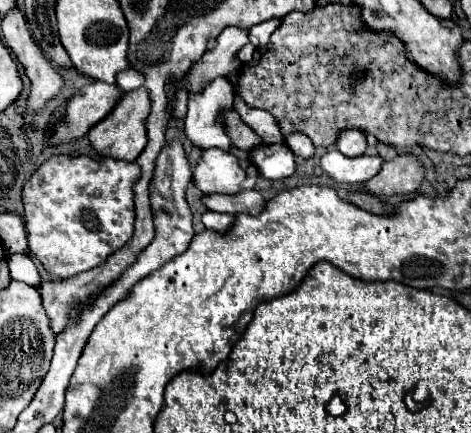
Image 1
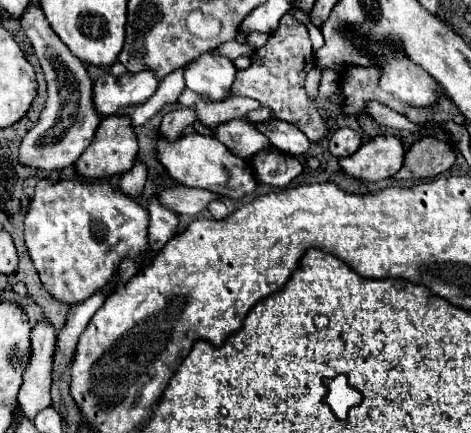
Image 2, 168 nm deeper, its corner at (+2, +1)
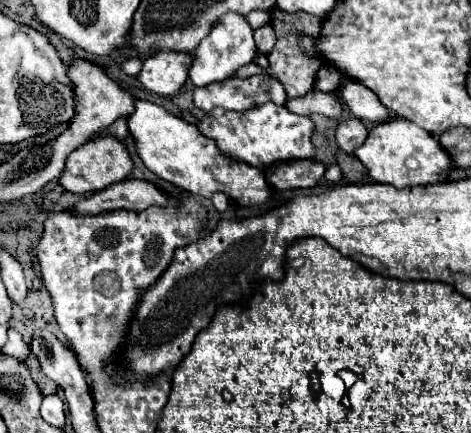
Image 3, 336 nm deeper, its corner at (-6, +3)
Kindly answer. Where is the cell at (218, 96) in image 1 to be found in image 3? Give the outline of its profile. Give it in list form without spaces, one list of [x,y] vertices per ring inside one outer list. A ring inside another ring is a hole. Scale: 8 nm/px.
[[[228,12],[220,18],[220,22],[216,22],[216,26],[212,26],[210,34],[196,48],[194,64],[190,70],[190,80],[194,86],[208,86],[212,82],[222,82],[222,80],[234,76],[234,72],[240,66],[250,64],[254,58],[256,58],[254,30],[250,28],[248,20],[242,14]]]

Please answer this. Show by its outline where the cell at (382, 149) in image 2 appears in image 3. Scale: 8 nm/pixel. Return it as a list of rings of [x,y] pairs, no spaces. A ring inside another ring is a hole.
[[[404,118],[376,124],[370,130],[366,142],[358,146],[354,154],[366,166],[368,176],[374,182],[392,184],[398,190],[406,186],[428,186],[446,182],[448,174],[454,170],[454,162],[448,150],[442,148],[442,144],[432,134],[424,132],[420,126]]]

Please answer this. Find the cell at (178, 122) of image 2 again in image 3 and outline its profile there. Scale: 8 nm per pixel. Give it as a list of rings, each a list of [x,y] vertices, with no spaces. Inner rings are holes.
[[[256,74],[250,78],[228,78],[228,82],[214,82],[194,90],[194,104],[210,112],[220,106],[224,110],[246,110],[258,102],[274,100],[276,104],[286,104],[288,96],[280,80],[268,74]]]

